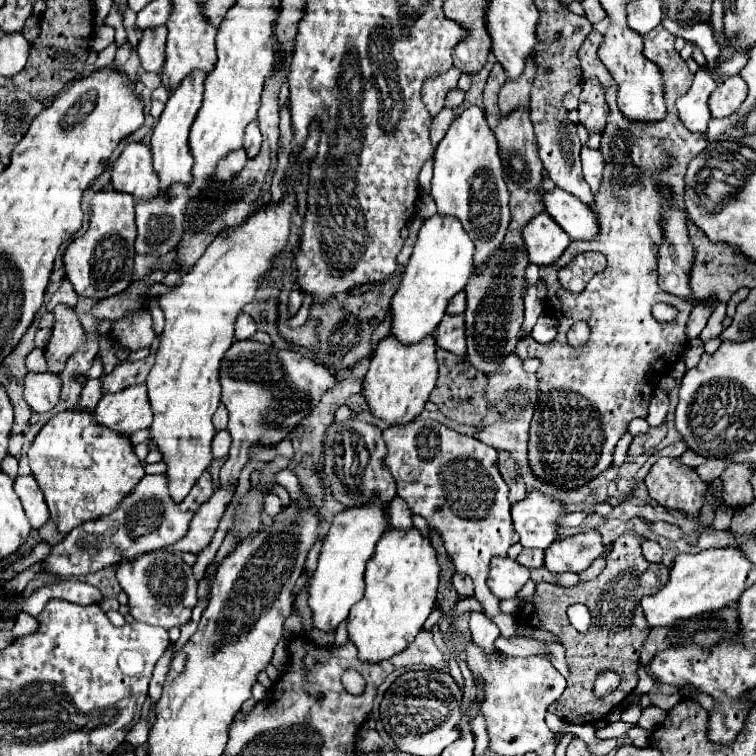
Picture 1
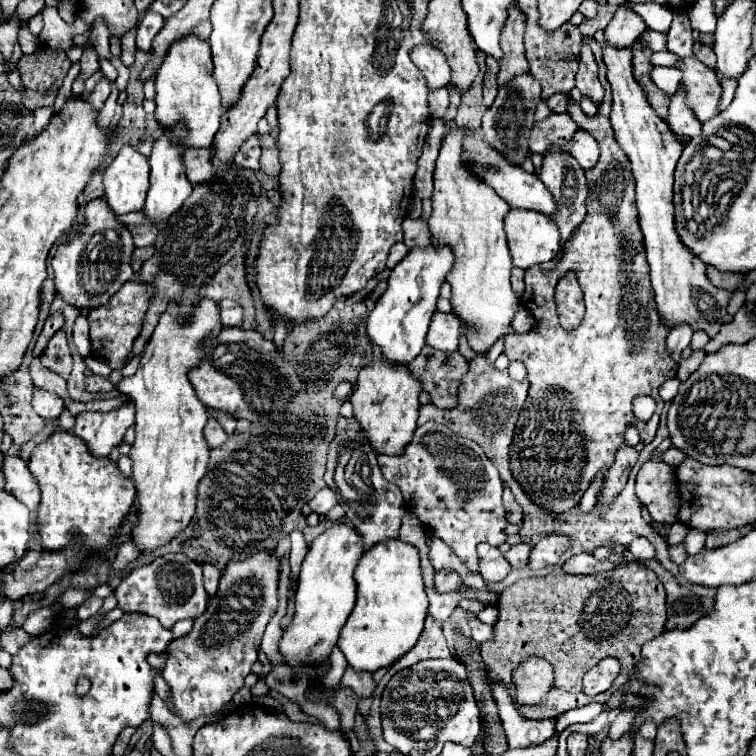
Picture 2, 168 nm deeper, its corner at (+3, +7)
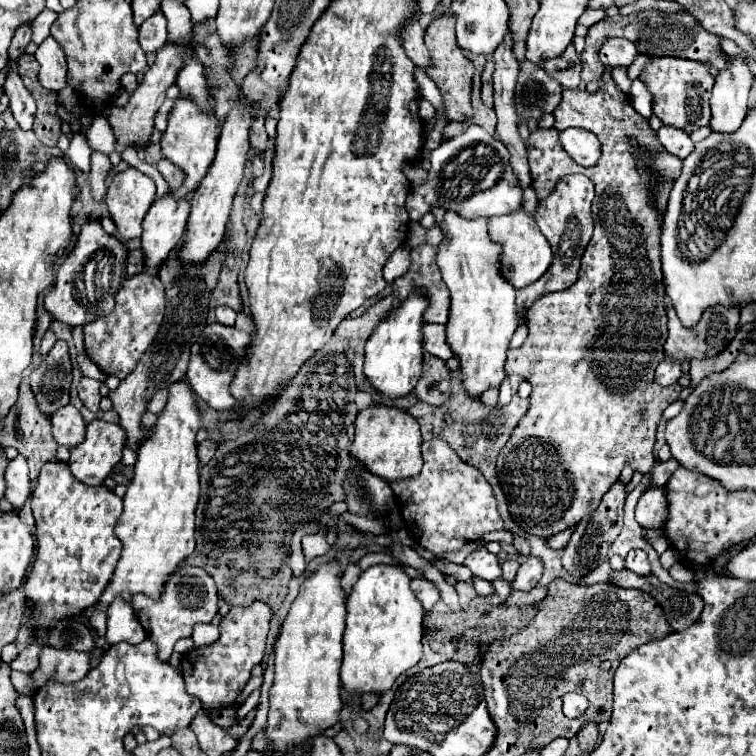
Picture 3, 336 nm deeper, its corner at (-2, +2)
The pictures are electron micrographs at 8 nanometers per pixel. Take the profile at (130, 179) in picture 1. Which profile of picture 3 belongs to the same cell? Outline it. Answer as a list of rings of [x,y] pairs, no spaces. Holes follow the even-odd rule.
[[[132,166],[112,178],[106,204],[122,238],[136,238],[142,234],[142,220],[154,198],[154,180]]]

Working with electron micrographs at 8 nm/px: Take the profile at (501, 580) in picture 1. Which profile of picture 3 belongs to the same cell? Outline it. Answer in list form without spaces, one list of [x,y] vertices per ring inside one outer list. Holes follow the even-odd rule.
[[[480,548],[480,550],[472,552],[472,554],[464,560],[464,564],[472,570],[474,576],[484,578],[484,580],[488,580],[488,582],[492,582],[492,580],[496,580],[496,578],[502,576],[502,570],[500,570],[500,564],[498,564],[496,554],[488,552],[486,548]]]

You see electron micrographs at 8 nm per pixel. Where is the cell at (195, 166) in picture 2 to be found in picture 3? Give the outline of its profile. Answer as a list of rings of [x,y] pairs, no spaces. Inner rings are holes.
[[[162,158],[158,162],[158,170],[164,176],[164,180],[168,182],[168,186],[172,190],[176,190],[178,186],[182,186],[182,170],[178,170],[178,166],[174,166],[168,158]]]

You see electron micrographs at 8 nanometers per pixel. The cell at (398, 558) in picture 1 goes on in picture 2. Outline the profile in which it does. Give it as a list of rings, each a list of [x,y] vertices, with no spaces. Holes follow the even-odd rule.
[[[383,541],[369,553],[363,553],[355,569],[355,581],[357,603],[341,629],[337,647],[343,651],[349,667],[375,673],[407,655],[423,631],[429,601],[421,577],[419,551],[403,541]]]

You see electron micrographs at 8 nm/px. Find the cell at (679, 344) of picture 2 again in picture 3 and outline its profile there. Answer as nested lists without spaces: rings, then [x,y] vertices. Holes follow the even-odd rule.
[[[664,358],[656,368],[654,380],[660,386],[670,386],[670,384],[678,382],[680,374],[682,374],[682,362],[670,362],[670,358]]]

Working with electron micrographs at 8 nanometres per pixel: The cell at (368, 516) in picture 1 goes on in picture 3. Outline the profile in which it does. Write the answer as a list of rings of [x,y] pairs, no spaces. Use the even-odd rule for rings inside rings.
[[[336,558],[320,564],[320,568],[308,574],[302,582],[300,594],[282,622],[274,650],[276,676],[270,690],[266,728],[268,740],[272,740],[274,748],[266,754],[282,754],[286,748],[304,746],[314,734],[338,722],[338,712],[342,708],[338,670],[342,662],[342,636],[346,628],[348,598],[340,580],[342,572]]]

